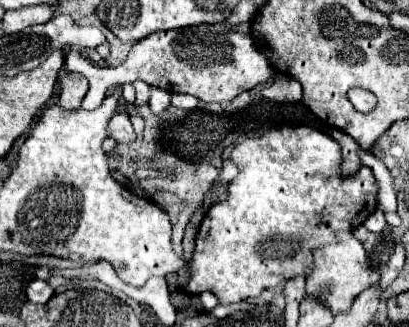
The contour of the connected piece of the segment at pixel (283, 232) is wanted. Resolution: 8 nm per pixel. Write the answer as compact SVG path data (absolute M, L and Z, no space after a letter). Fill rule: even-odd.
M313 127L263 129L263 137L239 143L231 151L229 161L239 167L239 175L227 185L227 197L207 211L189 261L189 279L181 287L181 291L191 295L211 291L221 305L253 299L263 289L277 287L291 275L309 275L313 249L331 243L335 231L359 227L369 217L369 209L375 211L377 207L377 181L371 169L361 167L357 175L341 177L339 145Z

